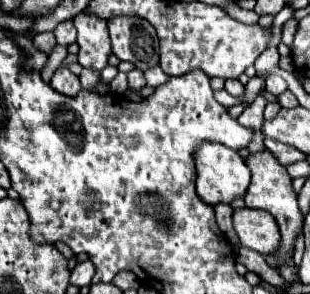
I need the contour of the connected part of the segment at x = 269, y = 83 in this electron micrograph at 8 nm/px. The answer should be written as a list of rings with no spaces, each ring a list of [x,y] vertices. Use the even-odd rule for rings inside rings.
[[[268,75],[266,77],[266,91],[274,93],[274,95],[280,95],[286,89],[288,89],[288,85],[286,85],[286,81],[280,75]]]

